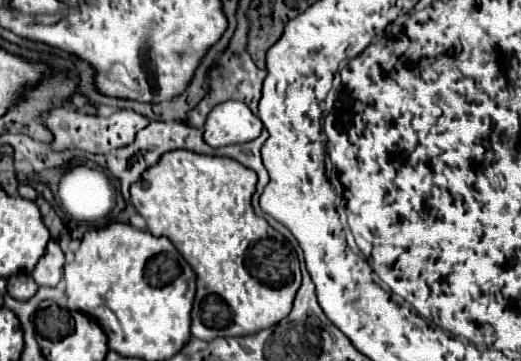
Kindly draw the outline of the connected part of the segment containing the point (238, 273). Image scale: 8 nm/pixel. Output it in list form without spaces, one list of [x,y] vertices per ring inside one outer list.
[[[185,149],[165,153],[139,181],[131,185],[133,207],[147,221],[147,231],[157,237],[167,237],[197,273],[197,295],[191,313],[191,333],[197,339],[211,341],[215,337],[253,335],[279,323],[289,315],[295,293],[301,285],[295,251],[281,249],[273,239],[269,239],[267,221],[253,213],[251,195],[255,193],[255,185],[257,173],[241,163],[229,157],[209,157]]]

